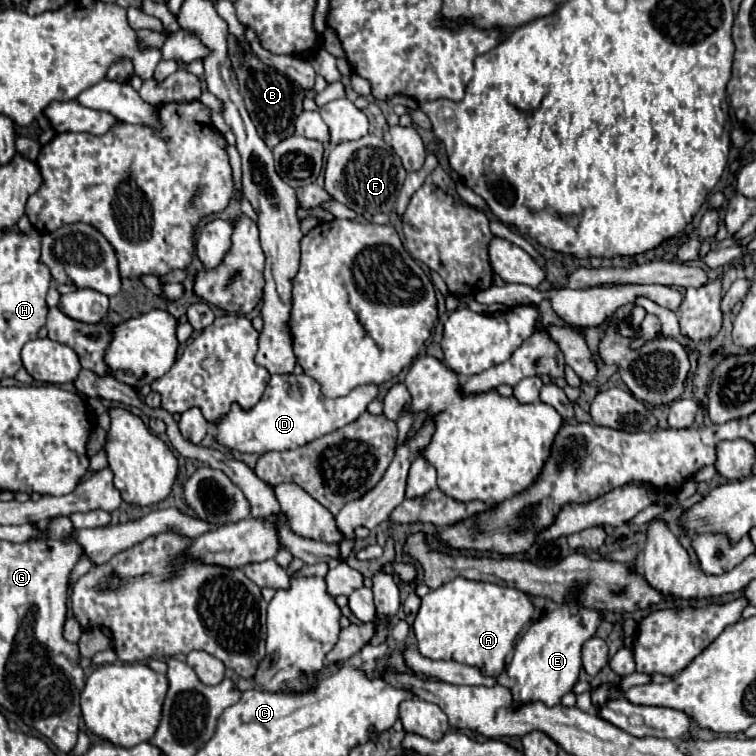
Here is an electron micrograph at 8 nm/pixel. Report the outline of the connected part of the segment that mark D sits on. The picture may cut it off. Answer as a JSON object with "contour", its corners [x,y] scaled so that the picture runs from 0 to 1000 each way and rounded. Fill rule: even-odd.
{"contour":[[[360,496],[347,528],[331,544],[307,538],[307,544],[296,549],[288,562],[288,586],[320,599],[392,594],[471,557],[497,525],[500,509],[479,509],[466,515],[458,525],[437,528],[426,522],[423,507],[407,496]]]}

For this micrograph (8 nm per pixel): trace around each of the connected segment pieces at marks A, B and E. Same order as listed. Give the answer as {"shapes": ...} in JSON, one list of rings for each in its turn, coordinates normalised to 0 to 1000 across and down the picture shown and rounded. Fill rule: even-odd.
{"shapes":[[[[603,763],[558,790],[545,829],[556,866],[566,872],[601,872],[614,880],[630,880],[643,893],[661,893],[669,866],[680,858],[704,813],[706,800],[696,784],[656,771]]],[[[304,46],[302,49],[302,70],[304,70],[307,91],[315,104],[317,123],[323,128],[325,147],[331,149],[331,157],[336,160],[341,179],[352,187],[352,192],[357,197],[362,197],[370,187],[389,179],[389,160],[402,147],[399,134],[405,128],[405,120],[392,107],[386,107],[370,97],[365,99],[365,91],[360,91],[360,89],[349,86],[344,78],[339,78],[331,70],[331,62],[325,54],[317,57],[312,49]]],[[[751,800],[720,808],[720,813],[712,821],[706,821],[698,829],[698,835],[685,845],[677,877],[672,882],[672,896],[677,901],[677,938],[706,927],[717,927],[722,935],[738,933],[765,901],[765,890],[770,882],[767,856],[788,837],[791,824],[794,811],[783,806],[767,806],[767,811],[762,813],[751,808]]]]}

